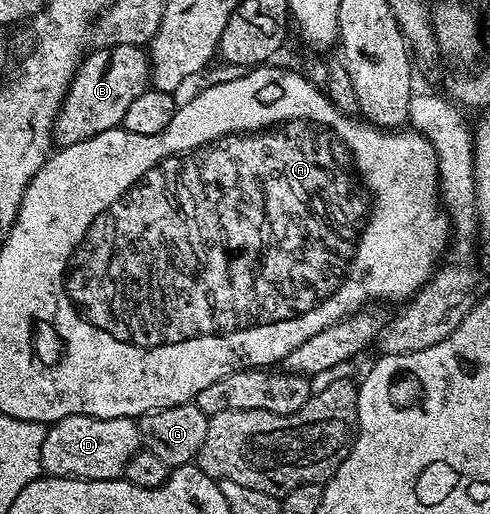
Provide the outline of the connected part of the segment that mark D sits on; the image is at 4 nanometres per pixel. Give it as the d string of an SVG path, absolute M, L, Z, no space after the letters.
M85 414L66 416L45 429L40 468L54 478L94 480L119 479L127 462L141 449L140 427L131 418L91 418Z

